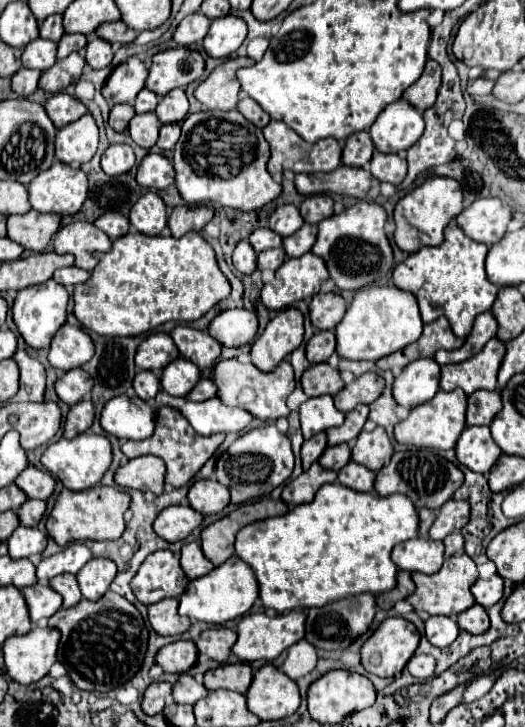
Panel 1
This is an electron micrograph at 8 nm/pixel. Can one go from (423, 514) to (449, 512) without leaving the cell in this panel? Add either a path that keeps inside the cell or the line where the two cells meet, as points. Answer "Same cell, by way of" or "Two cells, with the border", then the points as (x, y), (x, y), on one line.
Two cells, with the border (429, 538), (429, 530), (432, 526), (432, 523), (434, 523), (435, 521), (436, 511)

